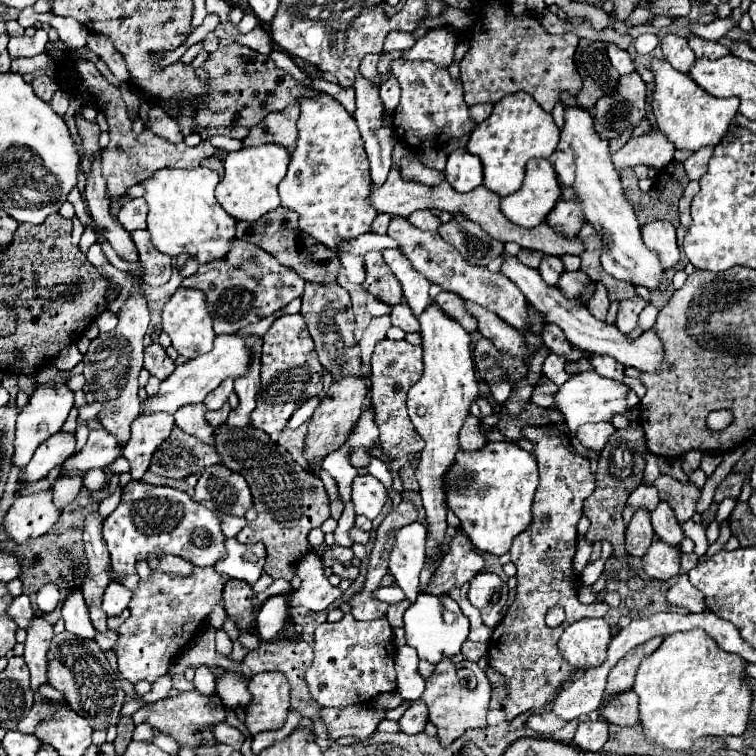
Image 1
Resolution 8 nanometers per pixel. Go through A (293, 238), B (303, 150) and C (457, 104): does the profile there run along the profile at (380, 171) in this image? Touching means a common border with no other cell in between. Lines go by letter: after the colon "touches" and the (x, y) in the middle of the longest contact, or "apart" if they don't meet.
A: apart
B: touches (364, 148)
C: touches (394, 131)

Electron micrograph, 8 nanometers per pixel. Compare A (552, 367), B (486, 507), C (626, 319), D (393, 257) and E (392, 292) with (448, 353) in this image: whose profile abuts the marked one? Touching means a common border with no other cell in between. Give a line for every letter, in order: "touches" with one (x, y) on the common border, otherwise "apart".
A: apart
B: touches (443, 478)
C: apart
D: touches (425, 308)
E: apart

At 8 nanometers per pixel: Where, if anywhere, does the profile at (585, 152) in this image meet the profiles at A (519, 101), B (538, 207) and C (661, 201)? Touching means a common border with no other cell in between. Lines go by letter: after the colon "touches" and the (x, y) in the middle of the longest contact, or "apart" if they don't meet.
A: touches (557, 144)
B: touches (554, 169)
C: touches (631, 207)

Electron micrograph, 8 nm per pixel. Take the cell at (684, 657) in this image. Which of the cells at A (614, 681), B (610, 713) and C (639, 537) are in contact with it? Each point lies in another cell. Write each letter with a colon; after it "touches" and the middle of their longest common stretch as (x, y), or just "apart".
A: touches (642, 660)
B: touches (637, 704)
C: apart

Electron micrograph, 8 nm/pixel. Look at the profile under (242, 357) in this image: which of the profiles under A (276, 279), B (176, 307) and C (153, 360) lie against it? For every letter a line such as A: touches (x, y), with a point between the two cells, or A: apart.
A: touches (225, 333)
B: touches (205, 352)
C: touches (170, 373)

